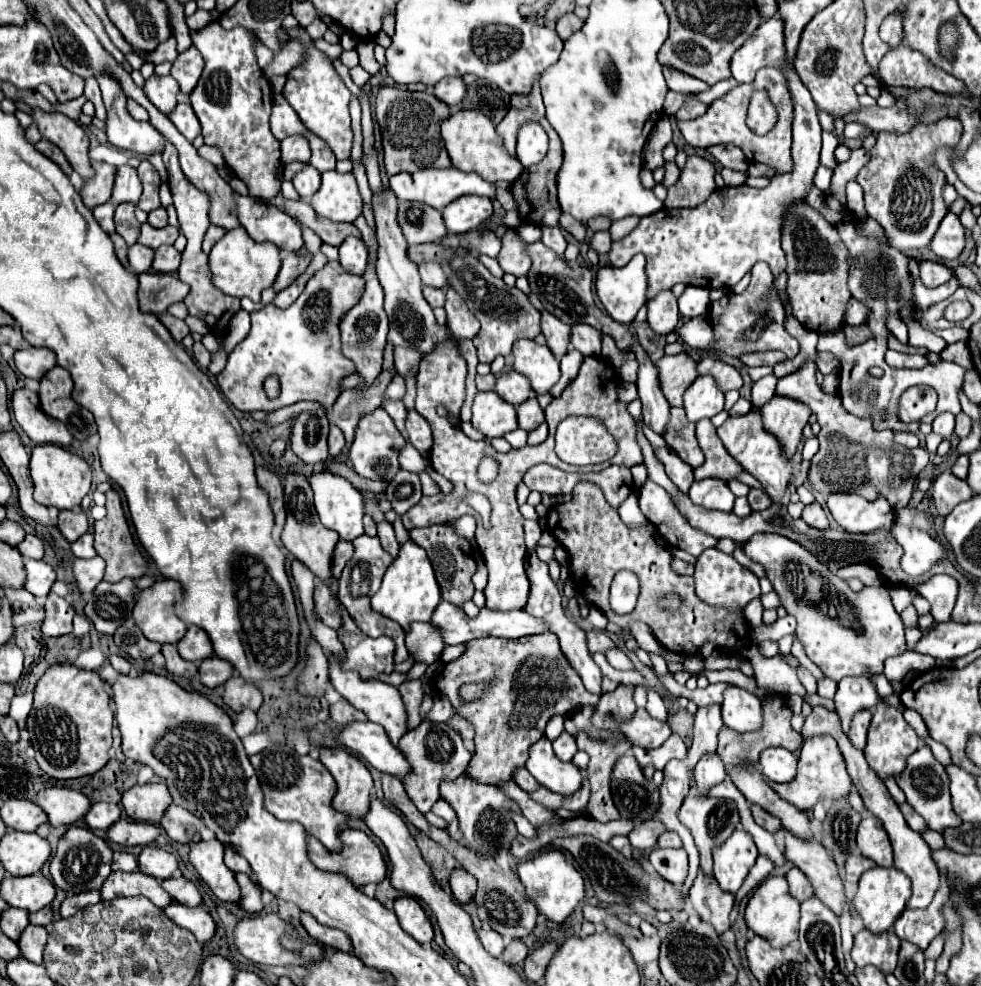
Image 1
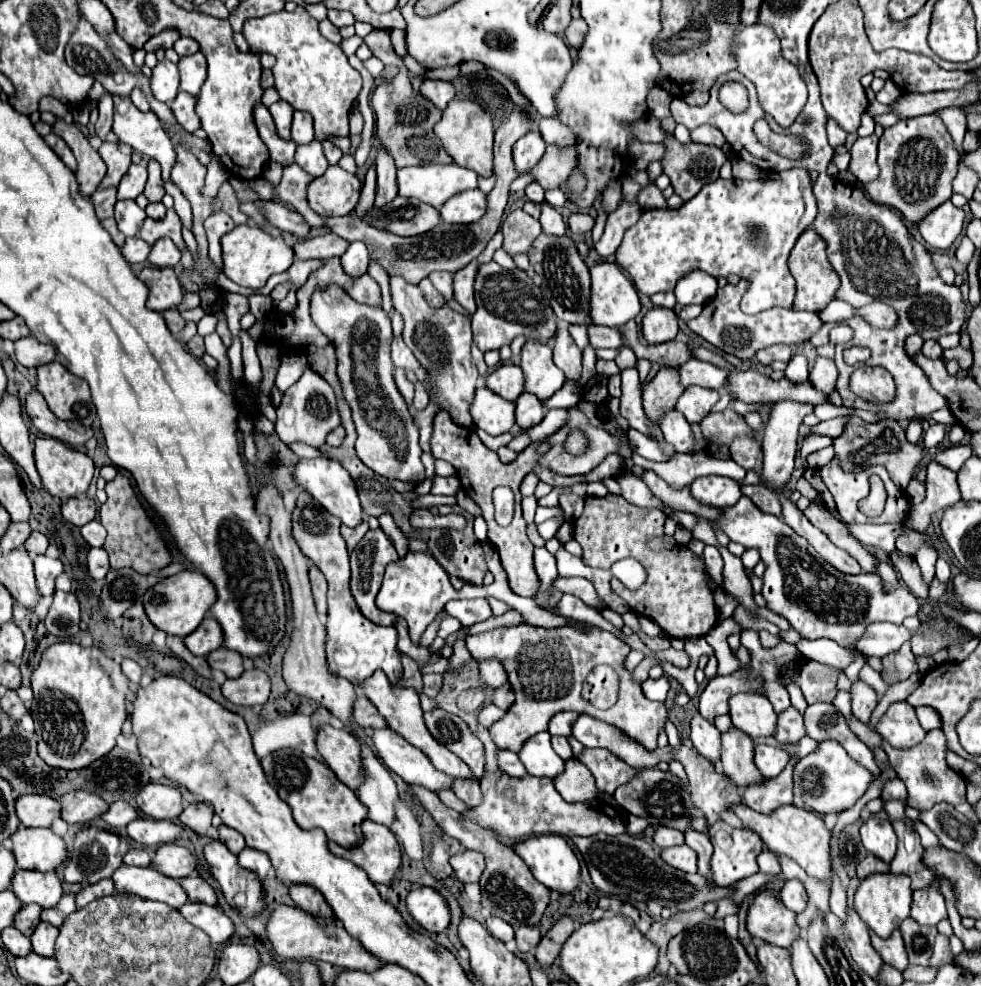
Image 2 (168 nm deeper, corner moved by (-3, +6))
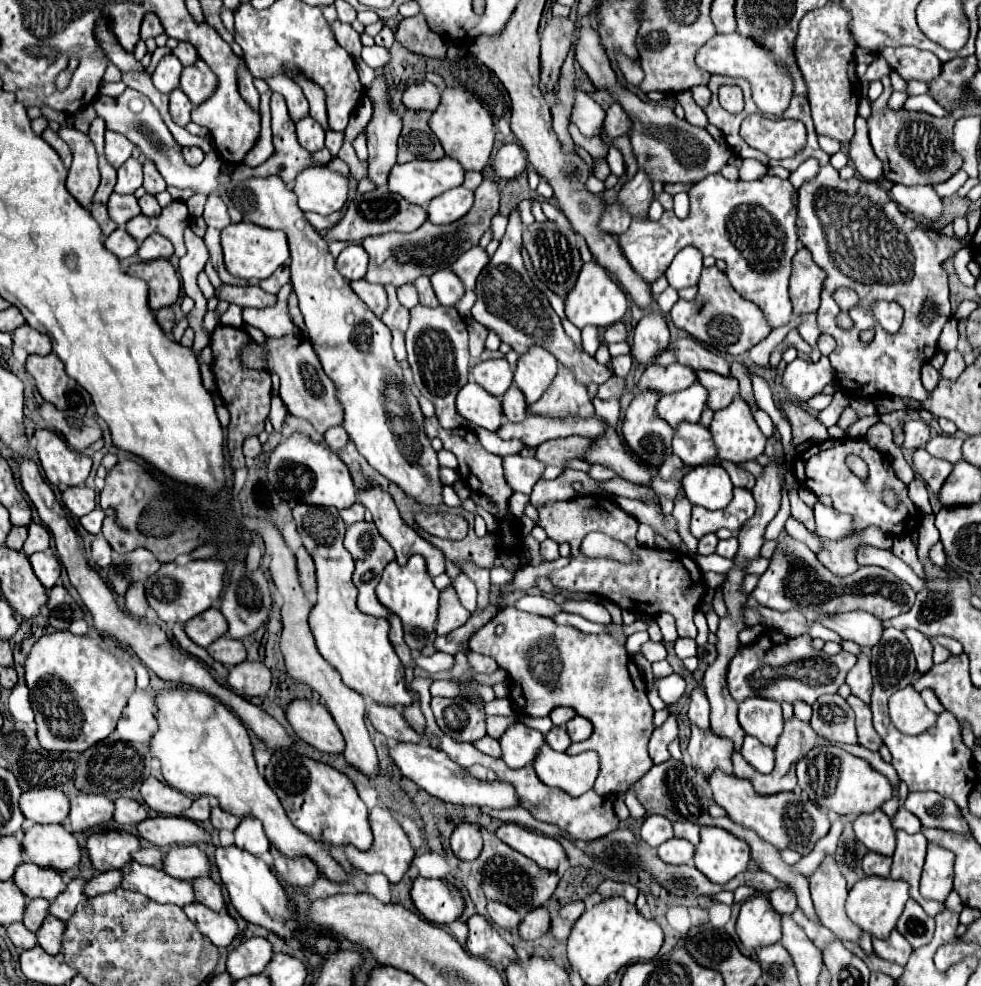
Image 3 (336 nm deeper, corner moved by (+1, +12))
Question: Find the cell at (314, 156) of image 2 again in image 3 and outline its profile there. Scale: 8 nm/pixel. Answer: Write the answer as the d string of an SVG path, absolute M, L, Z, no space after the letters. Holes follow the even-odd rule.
M307 115L307 117L303 117L303 119L297 121L297 137L299 137L299 143L307 151L311 151L311 153L315 153L315 151L319 151L319 149L325 147L323 145L325 131L323 131L323 127L311 115Z

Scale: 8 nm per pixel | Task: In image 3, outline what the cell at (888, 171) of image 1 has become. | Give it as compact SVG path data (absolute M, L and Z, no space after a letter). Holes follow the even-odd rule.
M883 93L877 101L871 101L871 115L867 119L871 145L883 161L883 175L901 185L937 185L953 177L963 165L963 157L953 149L955 117L939 119L923 111L893 111L887 107L889 95Z

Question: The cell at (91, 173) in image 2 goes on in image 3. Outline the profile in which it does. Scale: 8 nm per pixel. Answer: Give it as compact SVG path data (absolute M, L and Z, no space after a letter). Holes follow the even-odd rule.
M61 127L59 137L69 145L73 153L73 165L67 177L67 191L77 199L79 205L89 209L99 185L95 147L91 145L91 139L85 133L73 127Z

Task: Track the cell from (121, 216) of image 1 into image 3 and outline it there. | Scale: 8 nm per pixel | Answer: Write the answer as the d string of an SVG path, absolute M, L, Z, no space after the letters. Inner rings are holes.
M111 193L107 207L109 207L109 217L111 217L117 225L125 225L129 219L133 219L135 215L141 213L135 195Z

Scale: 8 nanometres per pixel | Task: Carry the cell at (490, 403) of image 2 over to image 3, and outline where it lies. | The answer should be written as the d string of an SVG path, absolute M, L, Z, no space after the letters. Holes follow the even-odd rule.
M467 383L457 395L457 411L461 417L487 431L497 431L503 419L501 401L491 397L481 385Z

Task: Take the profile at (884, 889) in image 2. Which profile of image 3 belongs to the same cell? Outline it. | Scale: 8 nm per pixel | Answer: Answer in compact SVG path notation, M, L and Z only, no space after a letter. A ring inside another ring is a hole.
M865 877L863 881L855 883L853 889L849 891L847 915L863 931L871 933L877 939L885 939L895 929L897 919L901 917L907 899L909 899L909 885L905 881L893 881L893 879L883 879L883 877Z

